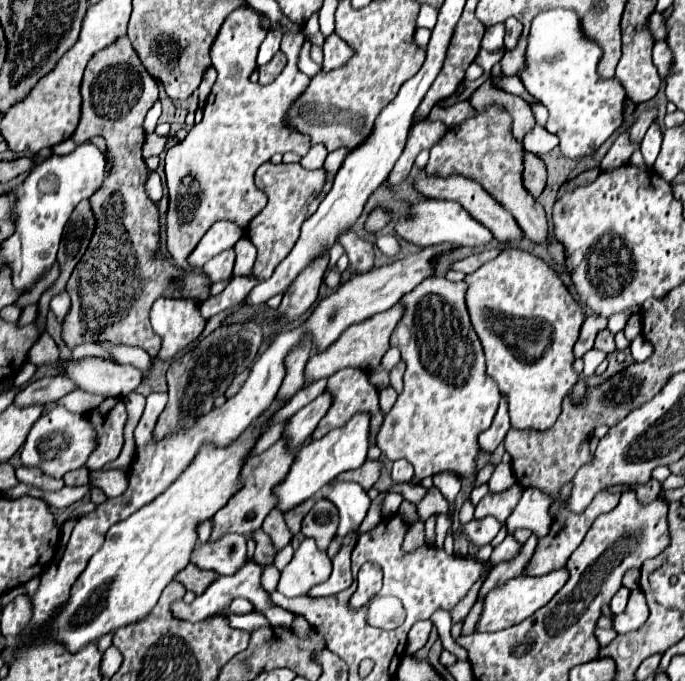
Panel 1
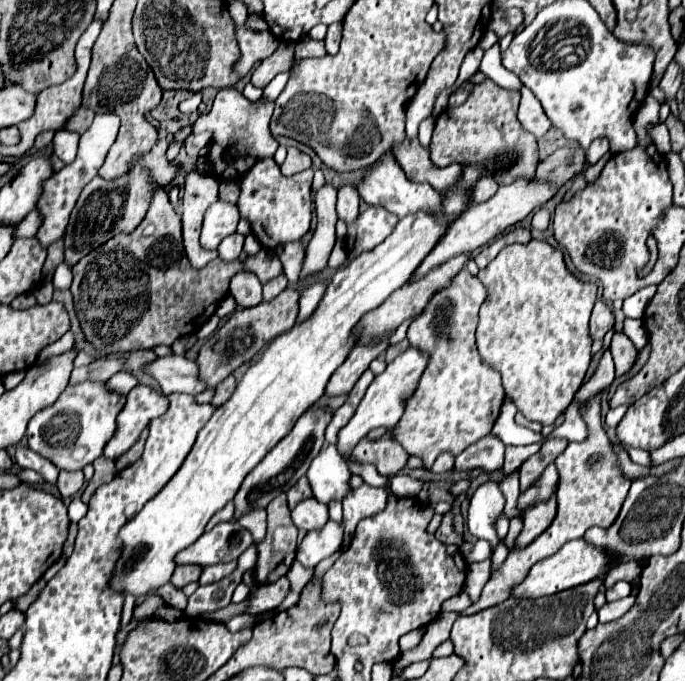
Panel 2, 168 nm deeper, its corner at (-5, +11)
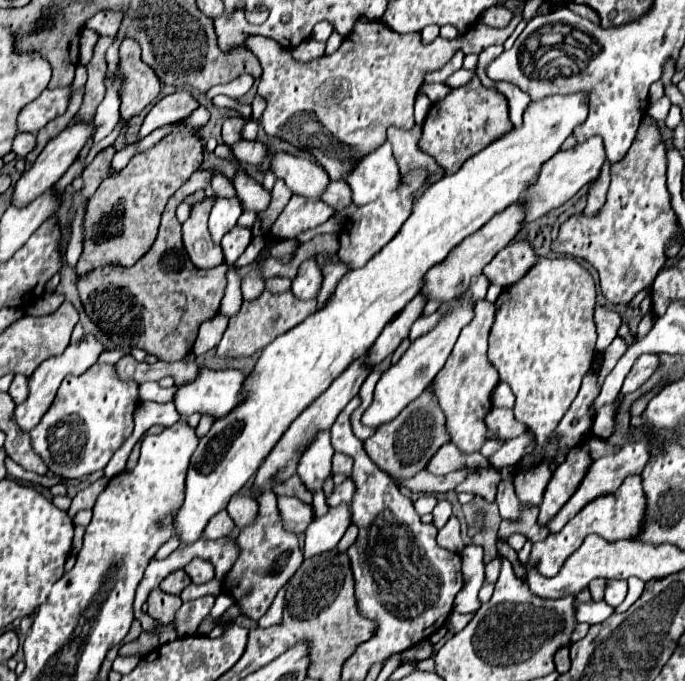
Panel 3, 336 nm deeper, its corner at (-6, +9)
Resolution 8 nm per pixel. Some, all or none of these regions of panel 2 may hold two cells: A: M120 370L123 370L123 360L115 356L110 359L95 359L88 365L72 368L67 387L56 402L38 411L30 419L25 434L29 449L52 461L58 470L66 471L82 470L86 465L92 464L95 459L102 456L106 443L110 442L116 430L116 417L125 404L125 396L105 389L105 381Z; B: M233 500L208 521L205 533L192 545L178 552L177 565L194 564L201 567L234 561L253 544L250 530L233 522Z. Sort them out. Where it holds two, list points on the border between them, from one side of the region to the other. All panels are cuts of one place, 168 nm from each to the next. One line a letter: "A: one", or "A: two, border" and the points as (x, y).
A: two, border (104, 382), (84, 380), (67, 386)
B: two, border (232, 522), (230, 520), (218, 522), (205, 532)

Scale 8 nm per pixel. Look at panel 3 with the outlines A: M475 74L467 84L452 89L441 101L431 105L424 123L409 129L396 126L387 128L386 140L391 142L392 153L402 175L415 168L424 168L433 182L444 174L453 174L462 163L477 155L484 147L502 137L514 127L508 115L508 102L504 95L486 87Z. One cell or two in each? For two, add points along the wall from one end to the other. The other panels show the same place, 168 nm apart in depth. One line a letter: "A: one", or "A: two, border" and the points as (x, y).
A: two, border (422, 125), (418, 146), (440, 166), (444, 173)

